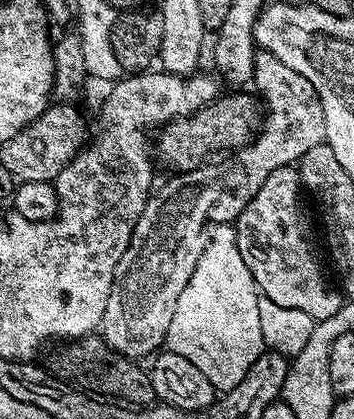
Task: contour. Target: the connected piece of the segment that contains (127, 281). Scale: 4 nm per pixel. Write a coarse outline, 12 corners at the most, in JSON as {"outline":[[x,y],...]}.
{"outline":[[254,54],[257,137],[146,202],[100,326],[163,348],[204,234],[325,142],[316,87]]}

